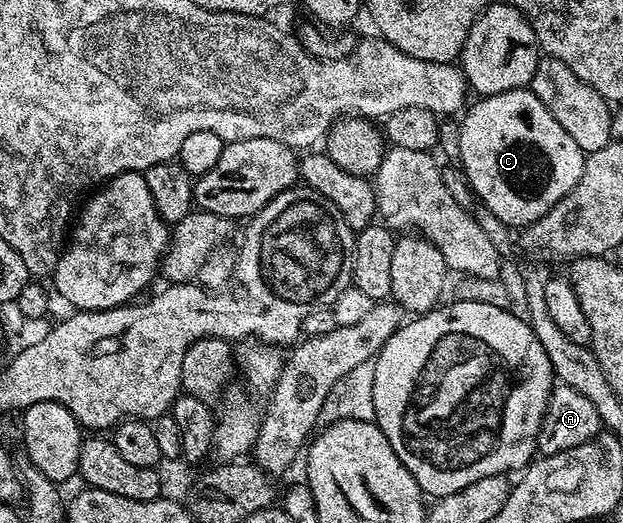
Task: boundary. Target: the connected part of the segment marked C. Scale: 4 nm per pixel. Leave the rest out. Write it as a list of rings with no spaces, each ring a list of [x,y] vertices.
[[[525,87],[475,98],[465,108],[458,123],[456,159],[468,177],[477,202],[481,206],[483,203],[500,222],[515,229],[527,227],[529,223],[544,217],[548,209],[560,201],[560,197],[574,188],[584,173],[586,157],[587,152],[582,151],[576,141],[572,141],[564,125],[560,125],[560,121],[556,121],[556,117],[544,109],[544,101],[540,101],[540,97]]]

